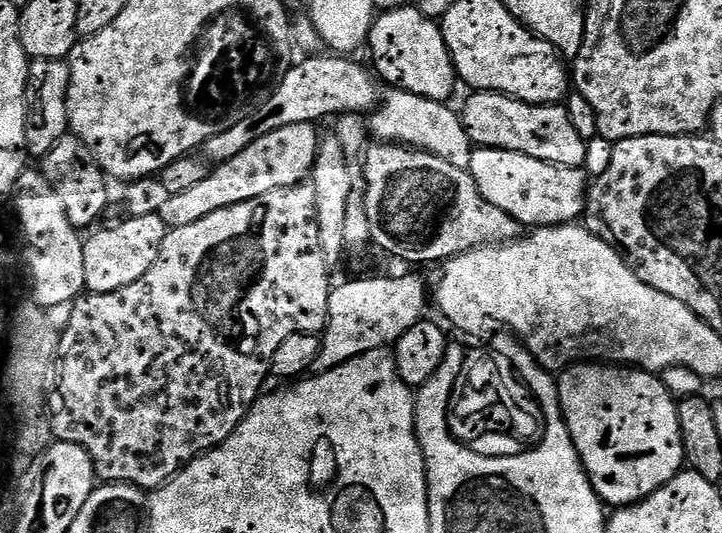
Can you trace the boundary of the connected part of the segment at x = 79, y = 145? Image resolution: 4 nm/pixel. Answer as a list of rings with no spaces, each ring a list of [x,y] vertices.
[[[66,134],[43,156],[42,164],[44,176],[50,186],[54,186],[54,194],[58,194],[62,210],[66,210],[66,218],[70,218],[73,226],[78,230],[85,230],[84,228],[91,229],[99,225],[100,215],[108,208],[109,181],[104,169],[94,158],[90,146],[86,146],[86,142],[76,136]]]

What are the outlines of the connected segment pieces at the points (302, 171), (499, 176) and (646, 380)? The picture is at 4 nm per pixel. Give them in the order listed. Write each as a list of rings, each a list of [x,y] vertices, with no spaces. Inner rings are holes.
[[[315,123],[282,126],[282,130],[266,134],[266,138],[258,138],[254,146],[246,146],[238,158],[230,158],[224,164],[215,165],[208,176],[195,186],[190,186],[190,190],[169,196],[164,207],[169,229],[190,226],[190,222],[198,222],[198,218],[206,218],[206,214],[214,214],[214,210],[258,198],[258,194],[305,183],[312,175],[316,150],[322,139],[321,133],[316,133],[316,128]]]
[[[477,147],[470,158],[468,171],[486,202],[498,206],[498,210],[506,210],[510,218],[529,229],[574,224],[584,215],[590,187],[584,168],[542,162],[538,158],[501,148]]]
[[[581,362],[564,369],[556,380],[560,413],[570,430],[572,445],[597,496],[613,509],[645,500],[666,486],[685,467],[682,434],[676,413],[677,401],[666,390],[659,375],[635,366],[609,366],[604,362]]]

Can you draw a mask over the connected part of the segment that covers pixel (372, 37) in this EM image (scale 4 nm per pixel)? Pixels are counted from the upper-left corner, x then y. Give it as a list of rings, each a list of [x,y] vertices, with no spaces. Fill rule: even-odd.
[[[416,7],[381,11],[372,21],[366,48],[372,51],[372,60],[376,63],[375,75],[385,85],[392,84],[388,86],[418,94],[427,100],[451,101],[458,77],[452,55],[444,41],[444,29]]]

